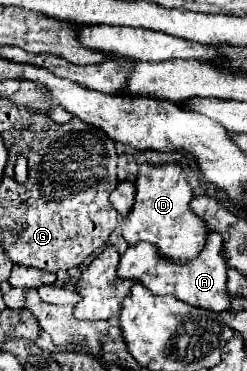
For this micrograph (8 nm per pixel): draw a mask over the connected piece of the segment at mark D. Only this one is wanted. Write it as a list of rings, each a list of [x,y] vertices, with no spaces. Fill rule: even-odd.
[[[141,164],[135,180],[137,192],[131,212],[123,218],[123,238],[129,246],[135,242],[151,242],[157,246],[157,254],[167,256],[173,262],[187,264],[193,260],[207,240],[207,226],[193,212],[189,212],[189,202],[193,198],[191,186],[187,182],[187,174],[177,164],[149,166]]]

